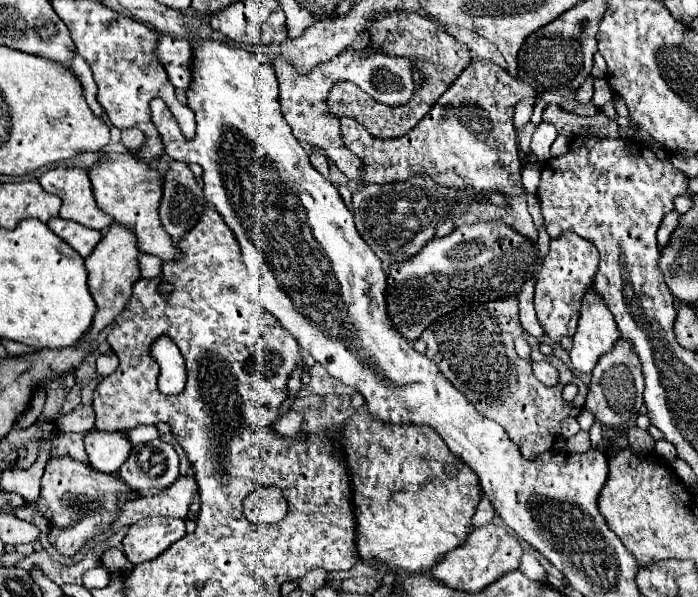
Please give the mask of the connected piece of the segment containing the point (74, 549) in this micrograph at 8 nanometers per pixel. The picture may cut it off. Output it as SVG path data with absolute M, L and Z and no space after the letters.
M48 458L40 496L36 502L30 502L30 506L50 520L50 544L58 550L58 554L70 558L76 556L88 540L104 534L112 526L112 522L120 516L122 502L136 498L140 498L138 492L112 474L98 472L74 458Z

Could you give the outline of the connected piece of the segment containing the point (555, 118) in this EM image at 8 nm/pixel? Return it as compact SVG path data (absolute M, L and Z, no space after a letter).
M548 104L542 112L542 120L556 126L558 134L575 137L618 138L618 124L598 112L596 116L576 116L562 110L558 104Z

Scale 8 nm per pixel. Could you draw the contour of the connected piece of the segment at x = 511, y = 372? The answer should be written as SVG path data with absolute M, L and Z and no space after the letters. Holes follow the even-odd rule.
M516 294L488 302L474 302L464 306L462 310L444 314L434 320L420 338L428 346L426 356L436 362L444 378L454 388L458 388L482 416L498 422L506 430L510 440L520 448L520 454L526 458L534 458L546 450L552 450L552 444L560 434L560 422L568 416L578 416L584 408L588 386L580 378L576 378L572 370L556 356L544 356L544 360L554 364L554 368L558 370L558 384L544 386L534 378L532 360L542 360L542 354L538 350L540 342L520 326ZM516 336L528 340L532 348L530 362L518 358L514 350ZM570 382L578 386L578 394L572 402L566 402L562 398L562 388Z

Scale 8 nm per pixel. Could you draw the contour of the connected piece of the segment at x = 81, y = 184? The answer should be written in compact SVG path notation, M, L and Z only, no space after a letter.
M58 166L40 176L40 184L46 192L60 196L60 216L80 222L94 230L104 230L112 224L112 216L102 212L96 204L88 170Z

